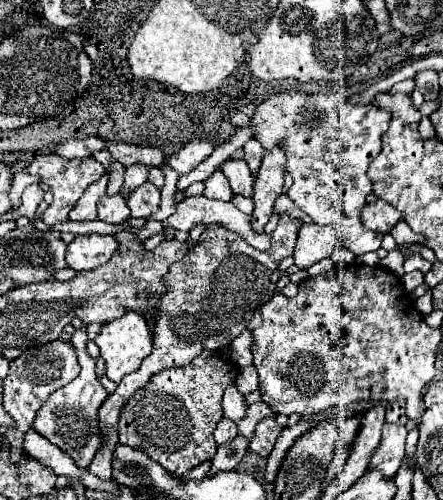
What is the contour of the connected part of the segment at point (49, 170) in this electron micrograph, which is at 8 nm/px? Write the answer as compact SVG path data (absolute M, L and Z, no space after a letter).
M39 153L39 155L35 155L35 161L31 161L27 165L27 171L35 173L35 175L41 175L41 181L51 187L54 197L53 202L43 213L42 221L49 225L68 221L67 215L70 208L75 207L79 197L85 193L85 189L103 175L103 169L105 167L99 161L95 161L93 157L91 159L71 159L71 161L65 161L63 157L57 157L53 153Z

